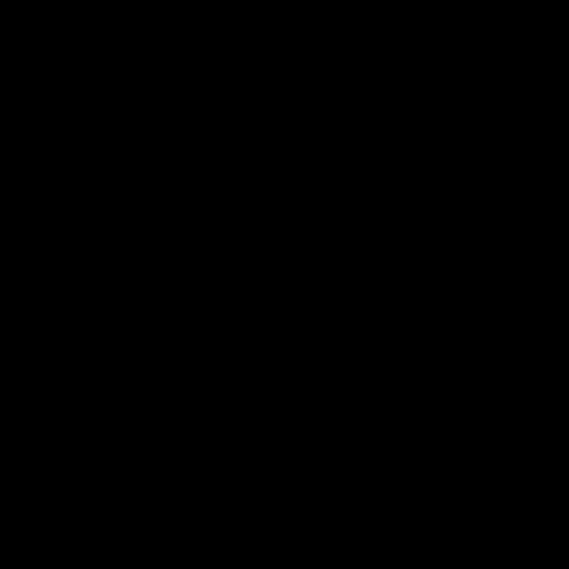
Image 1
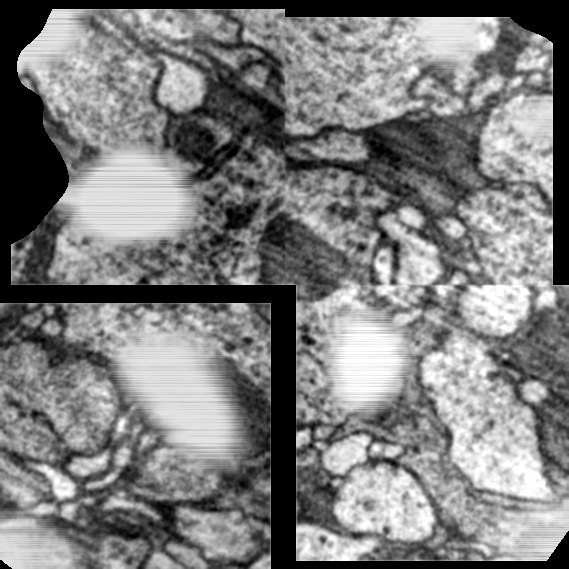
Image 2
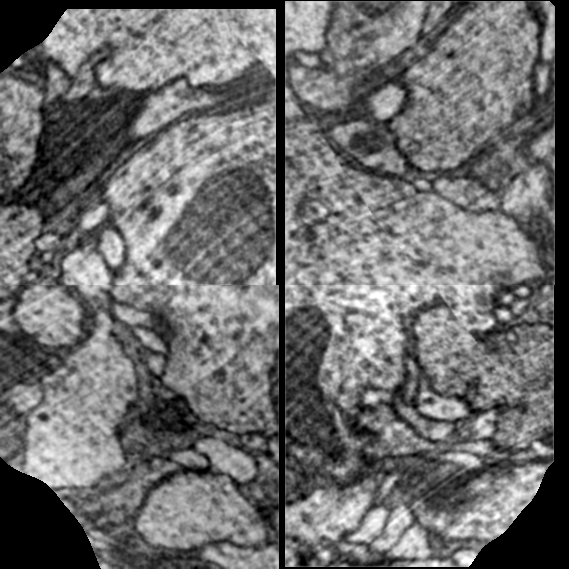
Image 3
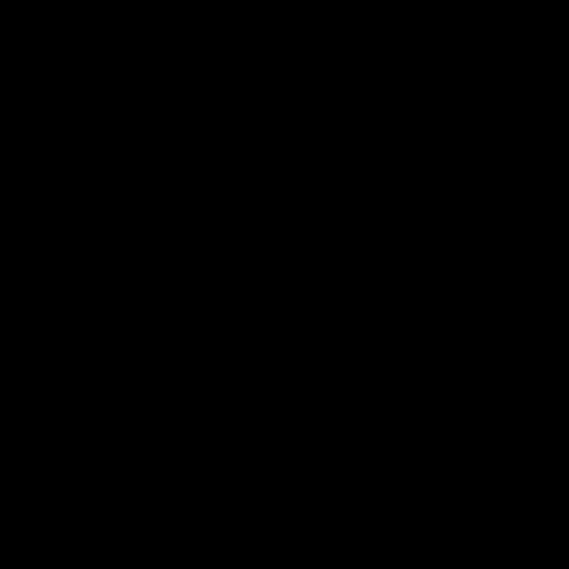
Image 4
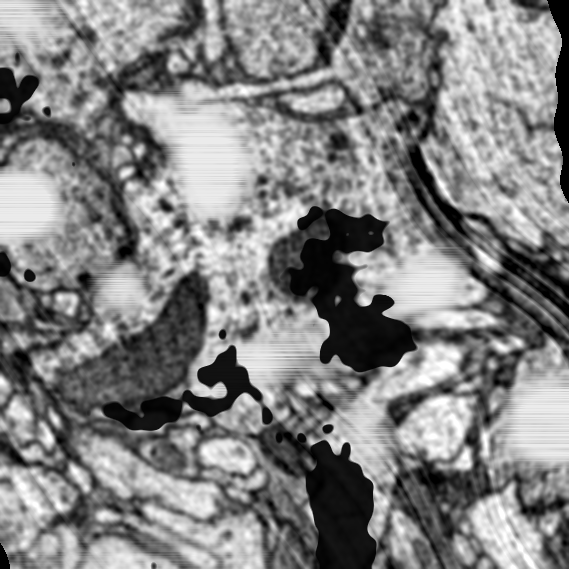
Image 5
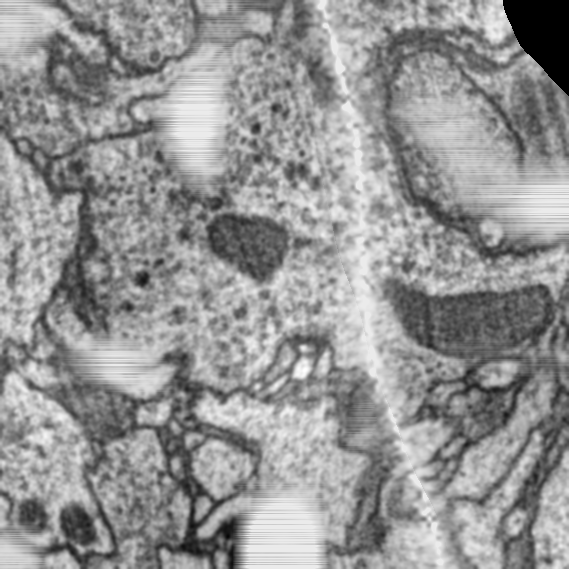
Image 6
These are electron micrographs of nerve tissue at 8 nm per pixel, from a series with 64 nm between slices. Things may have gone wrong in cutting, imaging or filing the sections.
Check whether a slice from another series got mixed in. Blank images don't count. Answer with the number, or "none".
none

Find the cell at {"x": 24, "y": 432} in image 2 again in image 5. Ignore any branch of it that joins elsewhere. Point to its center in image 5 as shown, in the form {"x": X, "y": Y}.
{"x": 54, "y": 236}

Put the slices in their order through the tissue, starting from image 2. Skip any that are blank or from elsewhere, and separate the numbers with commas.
2, 3, 5, 6

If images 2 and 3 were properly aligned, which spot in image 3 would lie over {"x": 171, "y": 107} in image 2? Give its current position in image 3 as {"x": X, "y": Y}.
{"x": 393, "y": 113}

